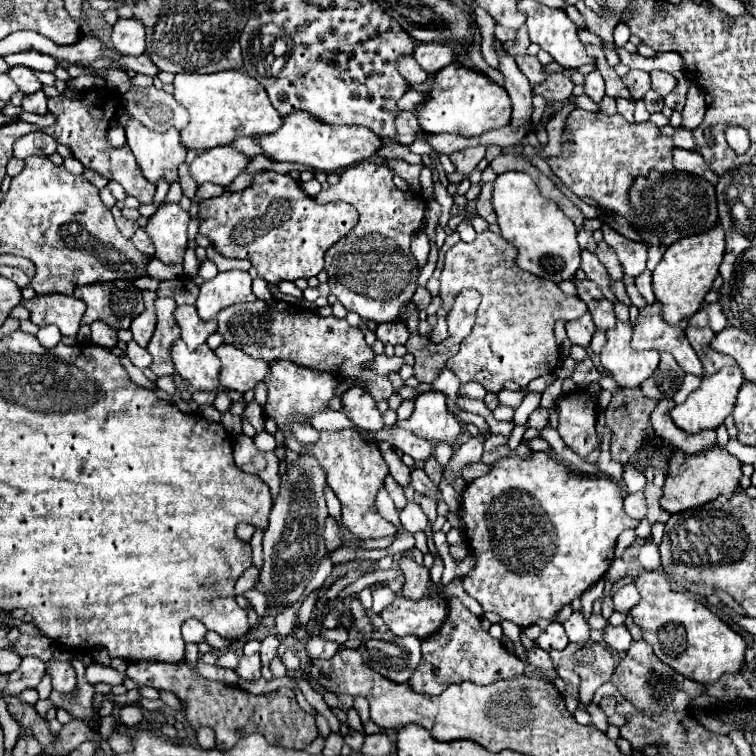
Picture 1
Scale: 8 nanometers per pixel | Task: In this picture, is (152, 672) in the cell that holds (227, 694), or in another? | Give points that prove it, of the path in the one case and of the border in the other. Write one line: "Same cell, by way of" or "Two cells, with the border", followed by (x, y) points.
Same cell, by way of (199, 687)

